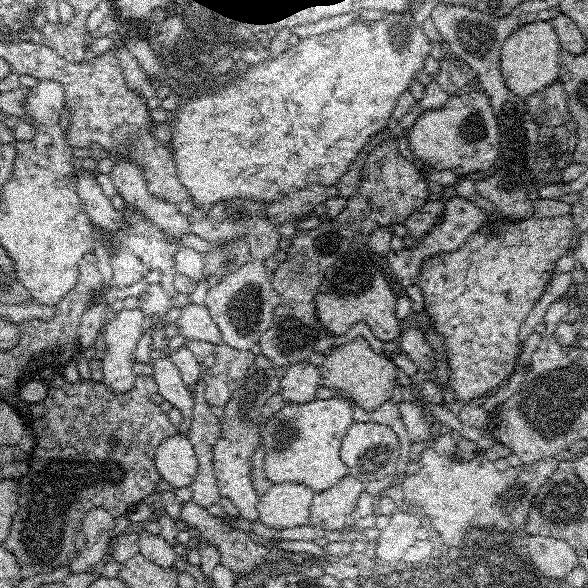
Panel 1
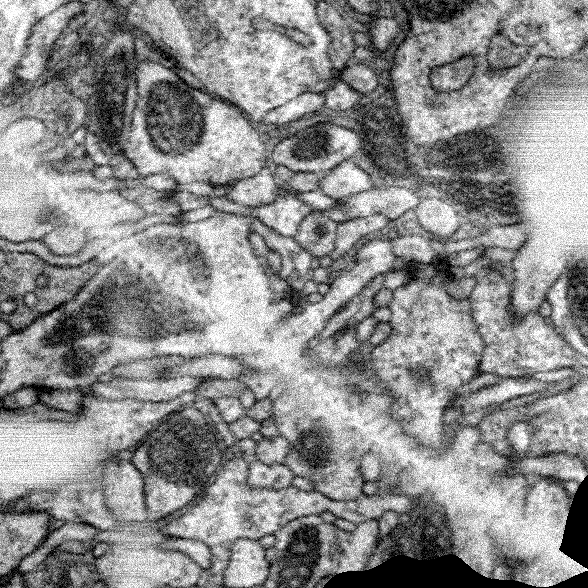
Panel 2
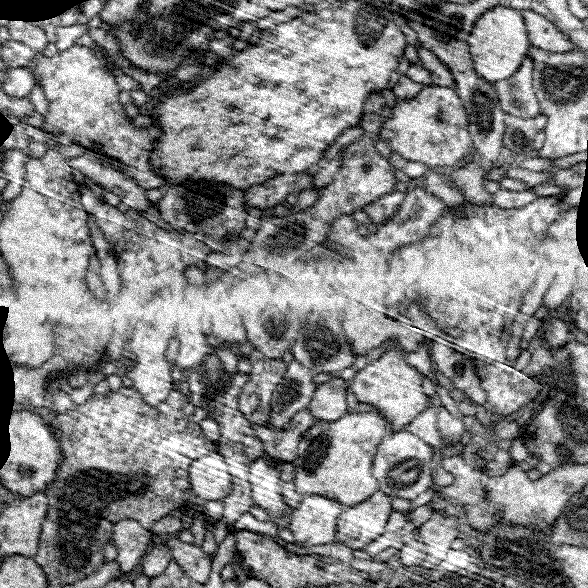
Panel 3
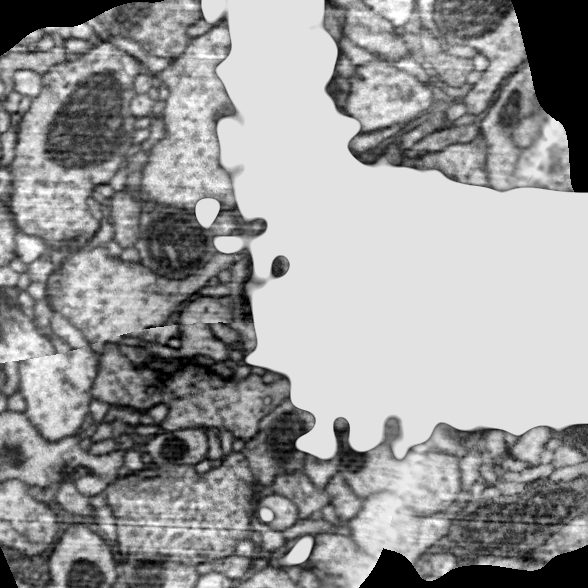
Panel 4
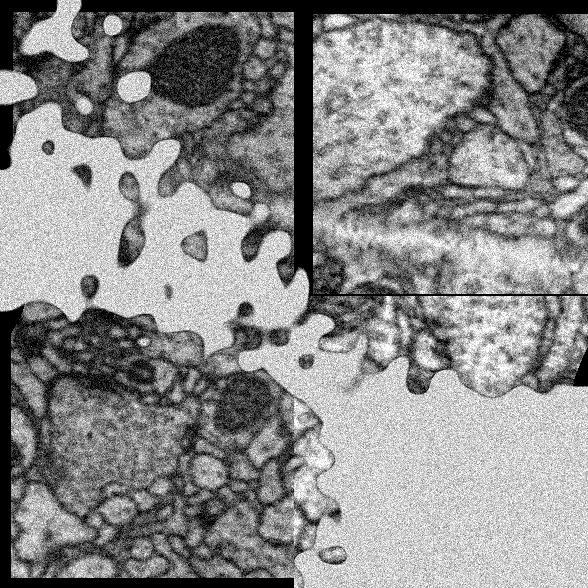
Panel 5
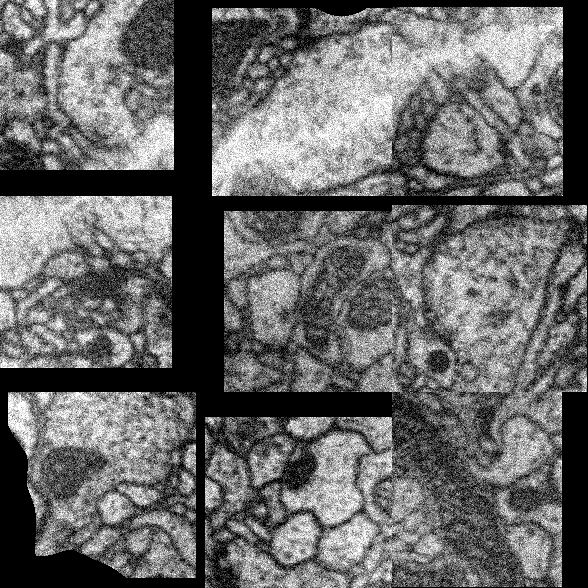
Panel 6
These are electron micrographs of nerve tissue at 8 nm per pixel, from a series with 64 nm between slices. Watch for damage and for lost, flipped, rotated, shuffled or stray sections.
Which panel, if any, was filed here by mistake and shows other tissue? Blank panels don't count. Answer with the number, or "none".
2

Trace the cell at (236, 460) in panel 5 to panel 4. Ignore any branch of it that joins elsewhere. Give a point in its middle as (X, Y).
(297, 487)

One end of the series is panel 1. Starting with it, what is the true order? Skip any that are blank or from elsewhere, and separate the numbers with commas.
1, 3, 6, 4, 5

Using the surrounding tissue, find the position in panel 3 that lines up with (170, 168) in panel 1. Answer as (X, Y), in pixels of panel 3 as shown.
(138, 157)

